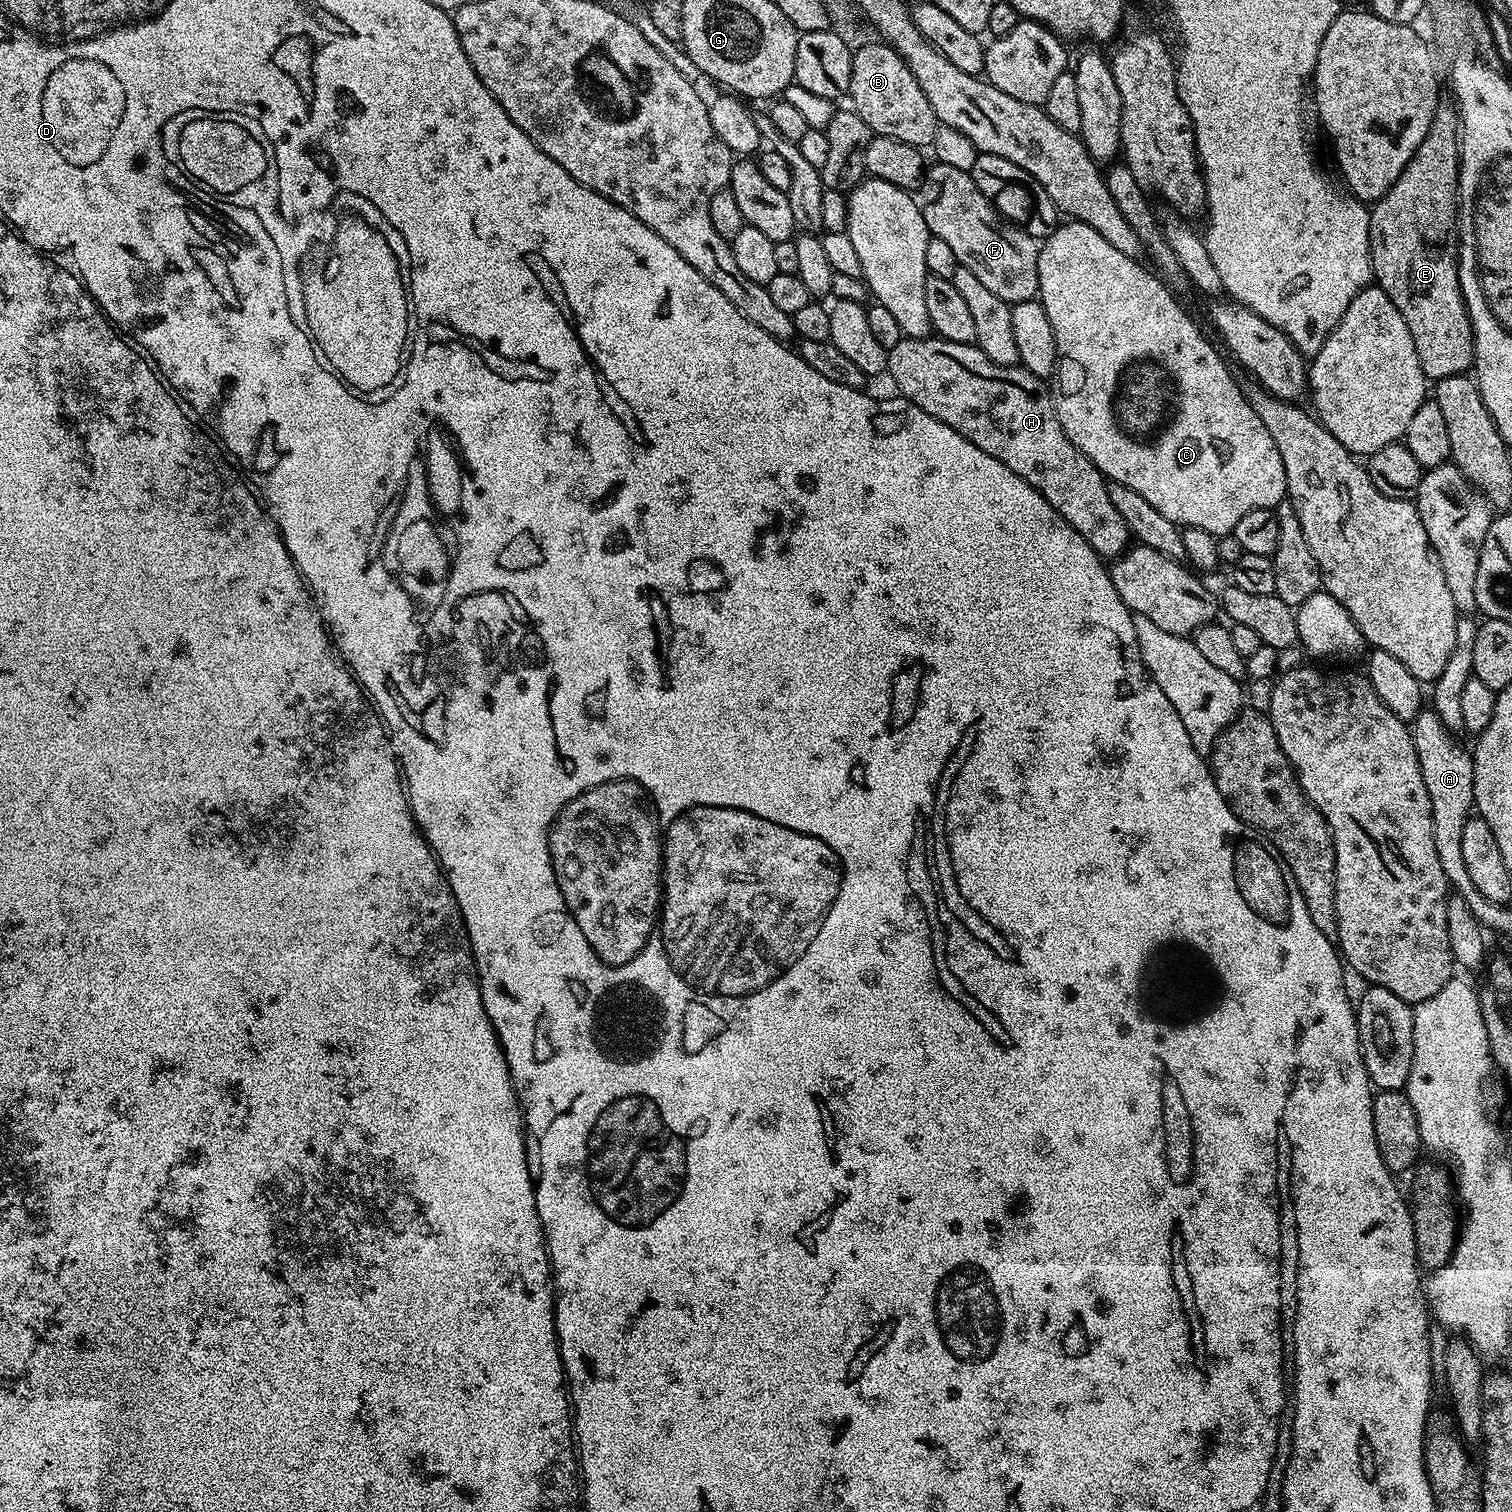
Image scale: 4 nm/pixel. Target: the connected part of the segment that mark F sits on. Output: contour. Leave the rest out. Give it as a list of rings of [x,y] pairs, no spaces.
[[[939,162],[927,169],[922,181],[922,207],[931,235],[942,238],[954,250],[961,268],[970,270],[993,293],[1008,305],[1037,299],[1038,254],[1041,241],[1035,240],[1011,220],[1004,219],[992,201],[974,186],[971,172],[954,170]]]

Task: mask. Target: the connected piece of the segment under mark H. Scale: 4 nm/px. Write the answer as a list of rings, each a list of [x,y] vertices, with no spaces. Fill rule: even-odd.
[[[923,336],[901,338],[898,346],[888,349],[887,375],[892,376],[900,391],[897,393],[903,399],[926,410],[926,414],[938,418],[938,422],[958,430],[958,434],[974,442],[978,450],[986,450],[990,458],[998,458],[1002,466],[1010,466],[1010,470],[1014,470],[1018,478],[1034,486],[1034,490],[1038,490],[1038,494],[1042,494],[1042,498],[1050,502],[1052,509],[1062,514],[1062,518],[1066,518],[1066,522],[1070,522],[1070,526],[1074,526],[1074,530],[1078,530],[1078,534],[1082,534],[1082,538],[1090,542],[1099,556],[1119,558],[1124,555],[1130,544],[1130,533],[1126,522],[1122,522],[1122,514],[1118,514],[1118,510],[1114,510],[1114,505],[1110,502],[1109,481],[1093,466],[1090,458],[1082,455],[1074,442],[1066,438],[1058,422],[1049,385],[1041,377],[1014,364],[1002,366],[986,358],[984,351],[975,344],[959,344]]]

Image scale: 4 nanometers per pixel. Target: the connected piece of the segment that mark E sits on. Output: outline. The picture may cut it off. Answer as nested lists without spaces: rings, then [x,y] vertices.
[[[1444,102],[1437,107],[1434,118],[1430,122],[1430,130],[1426,130],[1426,138],[1422,138],[1422,146],[1418,146],[1414,158],[1410,158],[1406,170],[1402,170],[1398,182],[1394,182],[1394,186],[1390,186],[1390,190],[1381,200],[1377,200],[1371,205],[1368,214],[1368,241],[1370,242],[1370,258],[1372,259],[1372,274],[1375,283],[1386,294],[1386,298],[1390,298],[1390,302],[1394,302],[1398,314],[1402,314],[1402,322],[1406,322],[1406,326],[1410,330],[1410,338],[1414,338],[1414,346],[1418,350],[1418,362],[1422,366],[1425,377],[1432,382],[1441,380],[1442,378],[1450,378],[1451,376],[1463,376],[1474,364],[1472,358],[1472,327],[1470,326],[1470,318],[1468,317],[1468,311],[1462,298],[1462,290],[1458,282],[1458,270],[1456,269],[1457,242],[1455,234],[1456,206],[1458,203],[1456,183],[1458,182],[1459,173],[1460,142],[1458,139],[1458,113],[1451,103],[1446,104]]]

